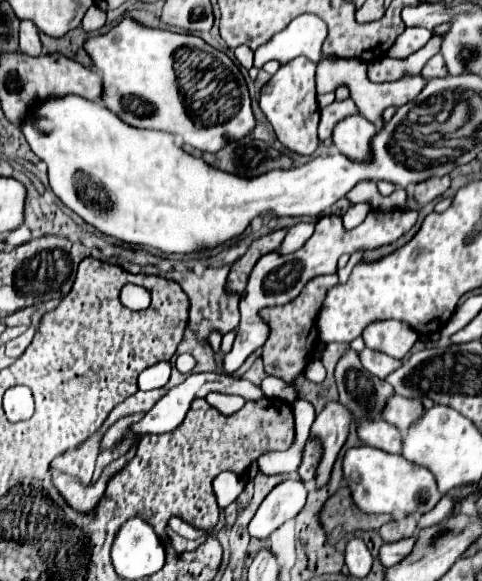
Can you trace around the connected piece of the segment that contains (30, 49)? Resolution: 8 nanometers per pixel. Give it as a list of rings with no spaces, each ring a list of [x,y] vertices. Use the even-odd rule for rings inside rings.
[[[22,20],[22,22],[20,22],[18,38],[20,38],[20,52],[30,54],[30,56],[42,54],[42,44],[40,44],[38,28],[36,28],[30,20]]]

